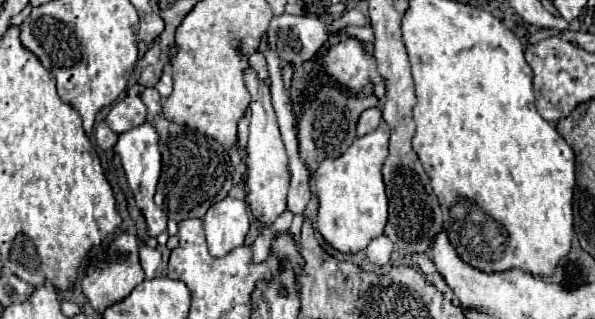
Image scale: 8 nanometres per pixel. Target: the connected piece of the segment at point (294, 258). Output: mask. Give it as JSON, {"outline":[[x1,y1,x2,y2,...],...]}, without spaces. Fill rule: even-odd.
{"outline":[[282,234,278,240,274,240,272,254,276,254,276,256,286,256,296,270,304,264,302,256,298,254,298,250,296,250,296,246,294,246,294,242,292,242,292,238,290,238,288,234]]}

